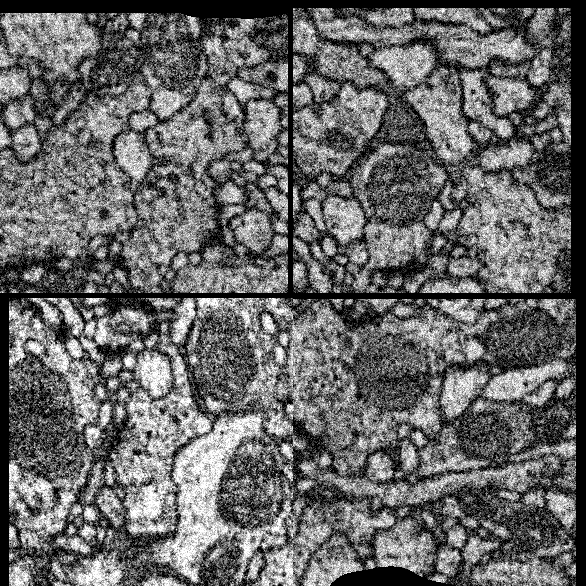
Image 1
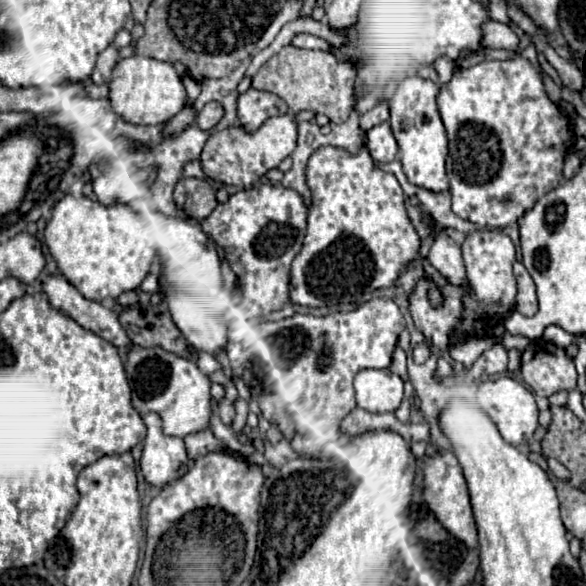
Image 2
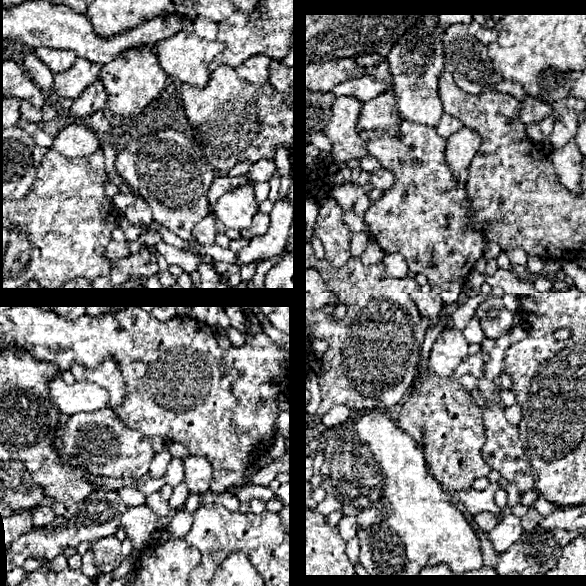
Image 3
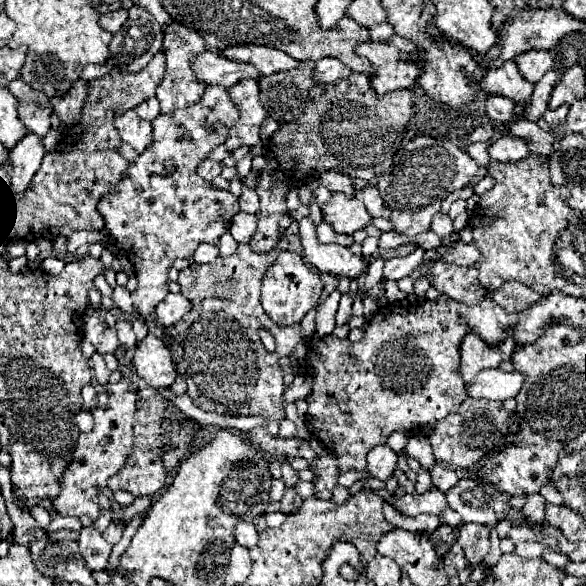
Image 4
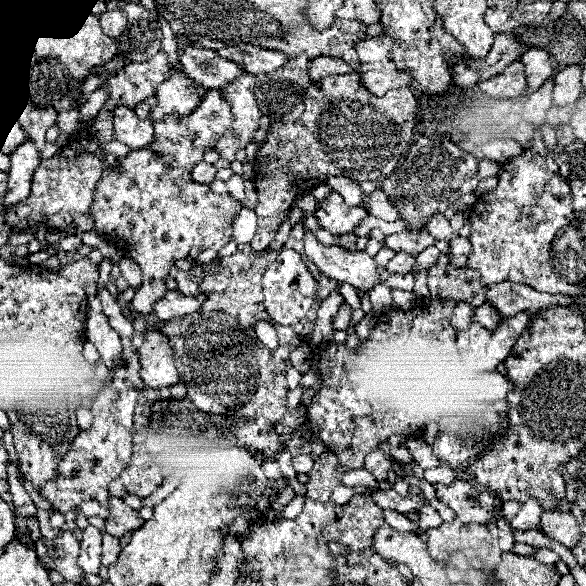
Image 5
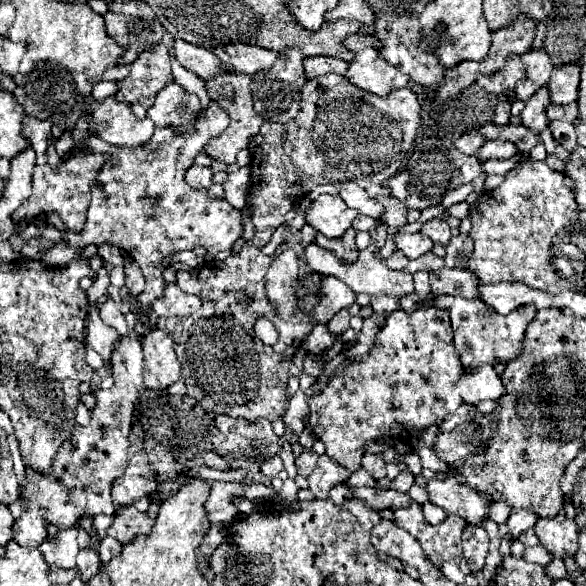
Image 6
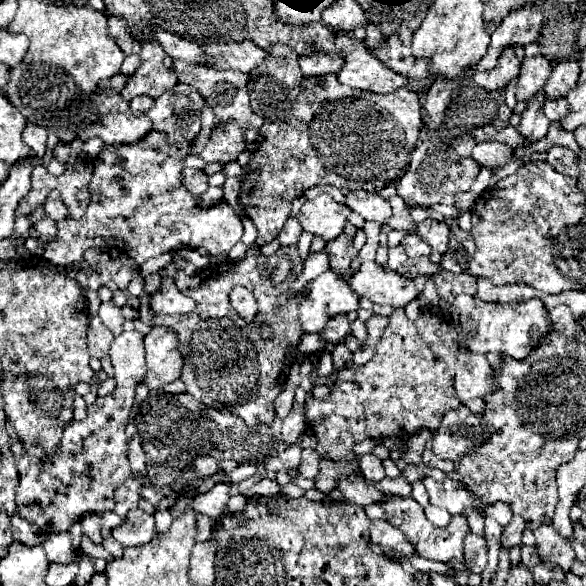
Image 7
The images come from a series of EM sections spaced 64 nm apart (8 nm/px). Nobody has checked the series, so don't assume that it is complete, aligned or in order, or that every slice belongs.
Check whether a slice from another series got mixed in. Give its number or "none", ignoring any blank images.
2

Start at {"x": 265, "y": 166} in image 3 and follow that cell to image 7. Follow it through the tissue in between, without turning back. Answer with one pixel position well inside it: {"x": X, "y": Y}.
{"x": 373, "y": 208}

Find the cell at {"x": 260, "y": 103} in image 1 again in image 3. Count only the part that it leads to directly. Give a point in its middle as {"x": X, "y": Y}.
{"x": 340, "y": 129}

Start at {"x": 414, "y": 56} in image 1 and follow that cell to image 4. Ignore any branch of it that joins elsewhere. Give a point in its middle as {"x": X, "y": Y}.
{"x": 398, "y": 64}

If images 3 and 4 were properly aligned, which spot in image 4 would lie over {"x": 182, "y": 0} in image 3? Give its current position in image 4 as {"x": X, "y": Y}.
{"x": 405, "y": 5}

